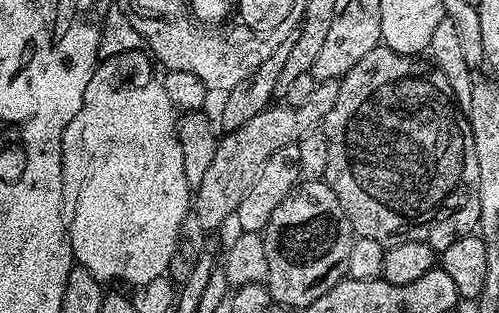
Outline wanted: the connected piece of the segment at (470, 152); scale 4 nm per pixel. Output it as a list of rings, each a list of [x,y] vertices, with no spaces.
[[[378,45],[363,57],[363,61],[355,64],[355,69],[339,80],[339,97],[335,97],[335,105],[331,105],[331,113],[323,120],[323,130],[327,137],[327,173],[324,182],[339,197],[339,205],[343,205],[343,213],[353,226],[354,236],[379,241],[386,245],[399,241],[423,241],[431,245],[436,252],[441,252],[451,241],[459,241],[459,237],[472,235],[478,230],[481,222],[479,213],[479,161],[475,161],[475,145],[473,134],[466,124],[457,116],[457,107],[453,104],[454,84],[447,81],[443,72],[438,71],[432,62],[412,55],[400,55],[389,47]]]

